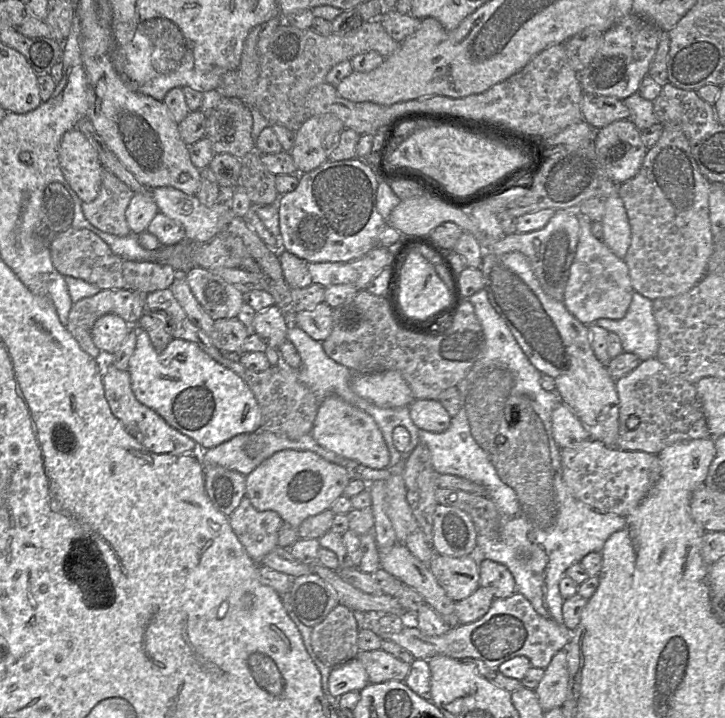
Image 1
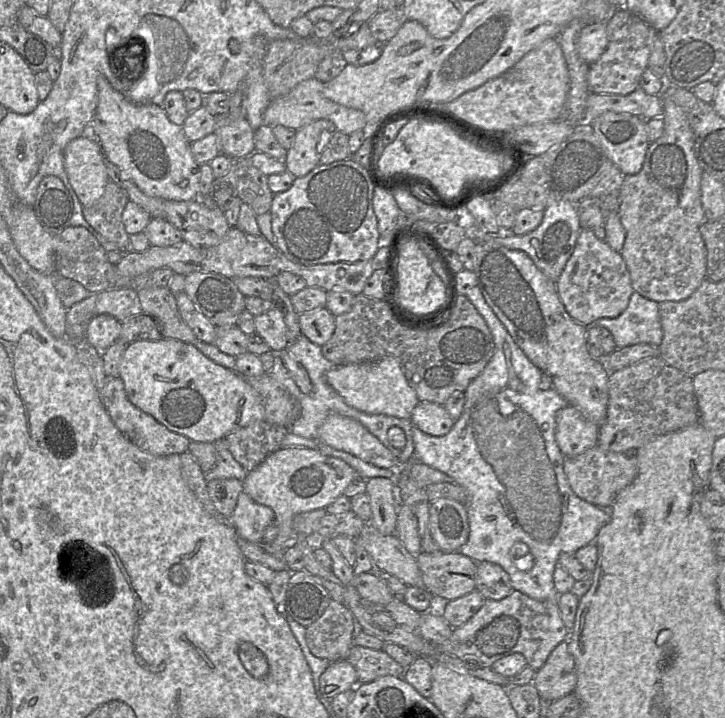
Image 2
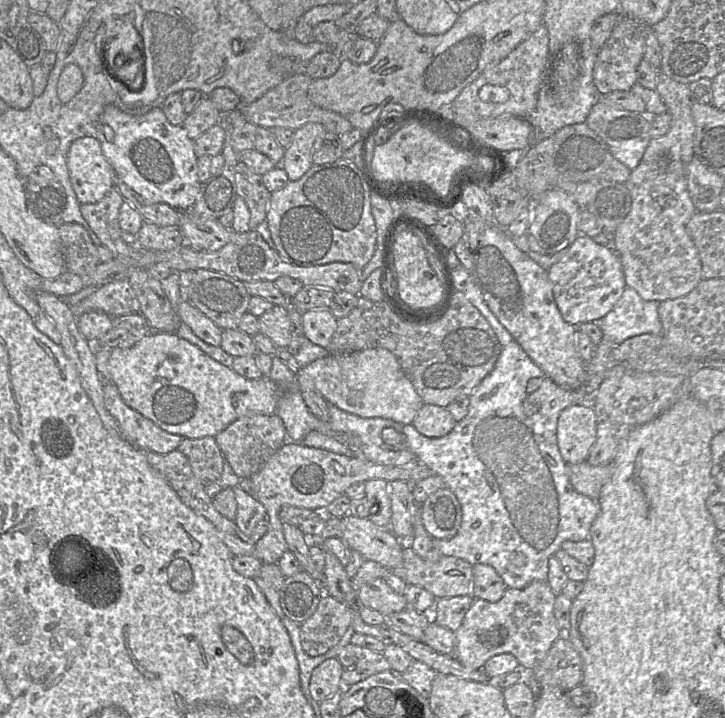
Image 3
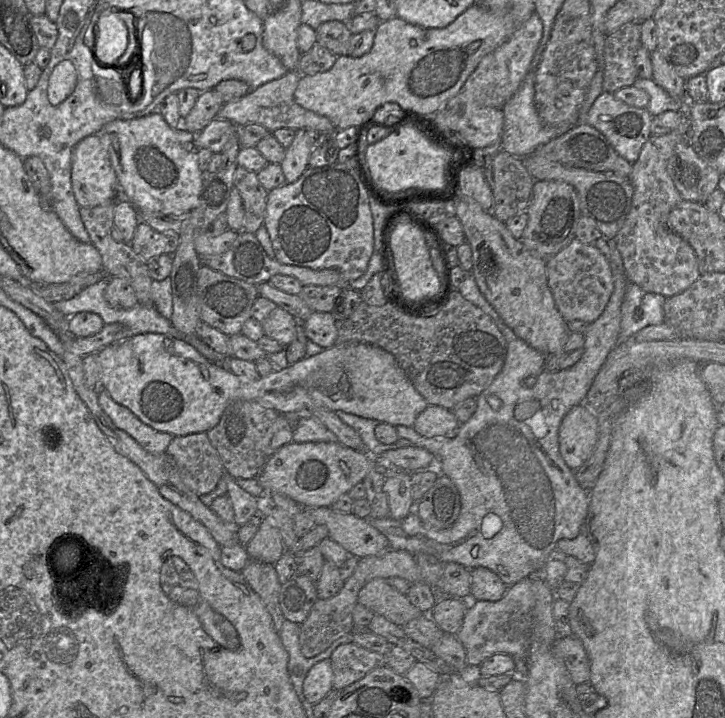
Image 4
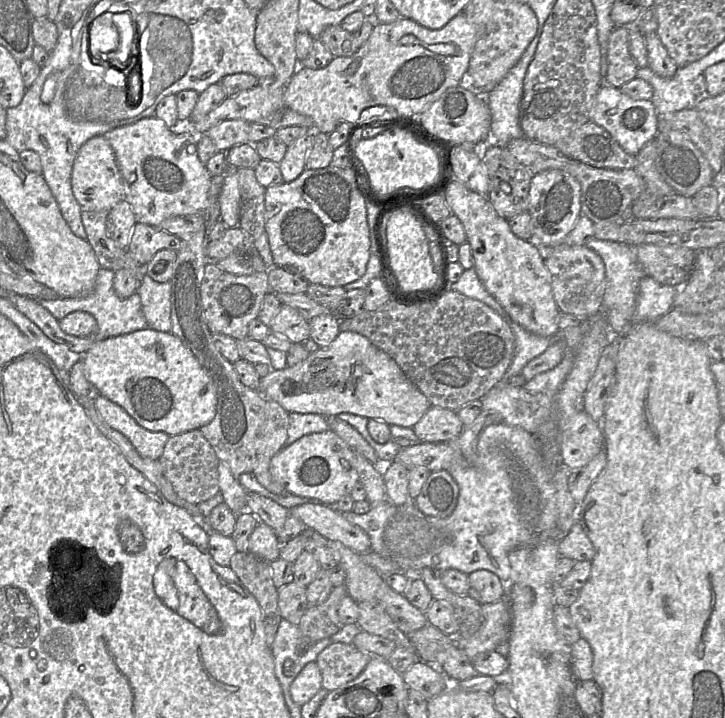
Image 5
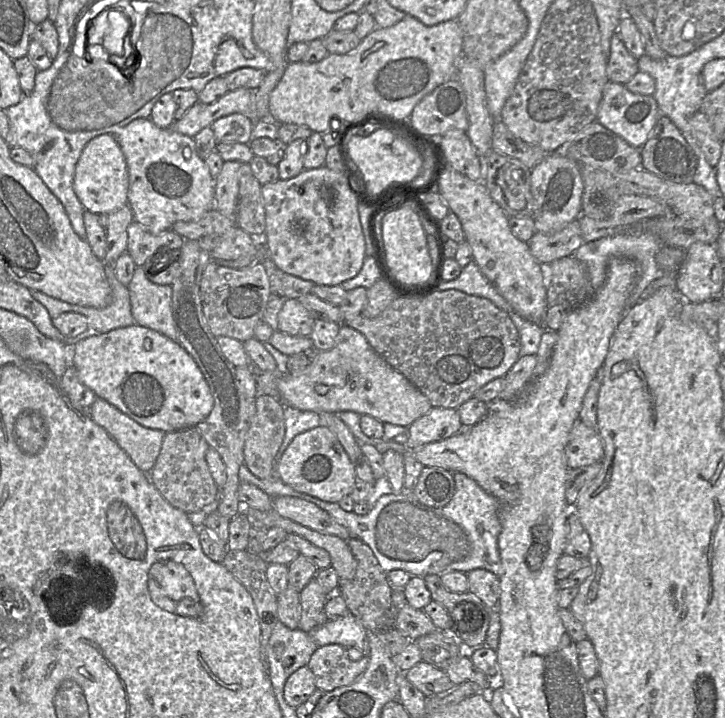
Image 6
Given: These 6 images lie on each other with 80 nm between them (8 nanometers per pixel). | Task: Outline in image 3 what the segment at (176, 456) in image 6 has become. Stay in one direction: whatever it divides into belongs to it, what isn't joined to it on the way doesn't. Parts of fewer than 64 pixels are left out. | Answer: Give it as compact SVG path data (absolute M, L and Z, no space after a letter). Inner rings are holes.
M214 437L184 438L177 450L185 454L193 473L204 485L220 478L225 459Z

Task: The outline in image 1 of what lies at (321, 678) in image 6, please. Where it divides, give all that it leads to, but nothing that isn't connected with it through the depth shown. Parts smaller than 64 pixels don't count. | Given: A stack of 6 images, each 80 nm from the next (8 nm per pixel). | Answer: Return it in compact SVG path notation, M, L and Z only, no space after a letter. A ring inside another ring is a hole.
M381 649L359 651L356 659L363 664L370 684L389 680L404 681L410 671L410 664L402 662Z

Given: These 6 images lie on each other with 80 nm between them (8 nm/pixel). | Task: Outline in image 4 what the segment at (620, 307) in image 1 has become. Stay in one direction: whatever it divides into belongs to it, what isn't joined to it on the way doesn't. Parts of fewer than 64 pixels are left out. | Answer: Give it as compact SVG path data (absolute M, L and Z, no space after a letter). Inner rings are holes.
M575 237L546 260L546 275L556 307L566 322L595 321L605 309L614 290L609 260L593 244L583 243Z

